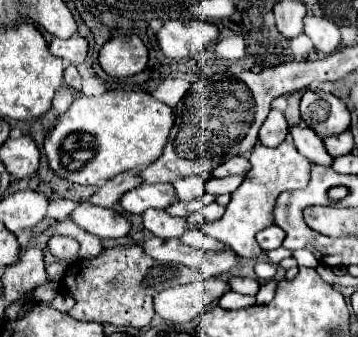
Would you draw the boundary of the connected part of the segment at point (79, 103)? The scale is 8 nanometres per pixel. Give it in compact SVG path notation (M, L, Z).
M110 90L102 96L78 96L46 134L44 150L50 168L64 180L102 186L126 170L142 170L162 156L174 116L170 106L148 92Z

